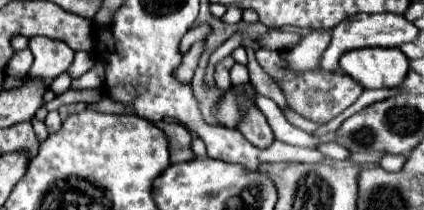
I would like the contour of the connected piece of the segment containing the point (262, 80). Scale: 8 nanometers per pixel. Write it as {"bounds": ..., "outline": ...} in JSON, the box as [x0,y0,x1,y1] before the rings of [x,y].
{"bounds":[246,48,288,110],"outline":[[[246,48],[246,52],[248,55],[247,68],[251,84],[259,94],[273,99],[278,107],[280,107],[281,110],[284,110],[288,107],[288,104],[281,89],[257,63],[255,51],[252,48]]]}

